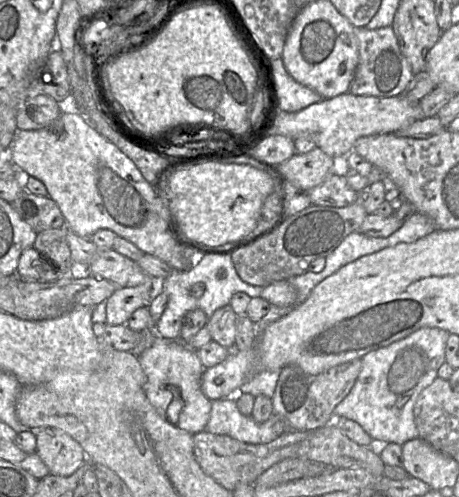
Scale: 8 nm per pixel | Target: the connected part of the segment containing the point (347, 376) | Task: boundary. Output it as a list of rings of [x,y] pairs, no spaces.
[[[360,358],[334,366],[316,375],[307,374],[296,365],[283,367],[271,398],[274,413],[284,417],[293,430],[316,430],[324,427],[335,407],[355,385],[361,367]]]

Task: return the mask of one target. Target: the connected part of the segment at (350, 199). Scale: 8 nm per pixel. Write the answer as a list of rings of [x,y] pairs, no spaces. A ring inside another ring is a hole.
[[[330,174],[324,182],[308,191],[312,205],[346,207],[356,202],[358,192],[351,189],[345,176]]]

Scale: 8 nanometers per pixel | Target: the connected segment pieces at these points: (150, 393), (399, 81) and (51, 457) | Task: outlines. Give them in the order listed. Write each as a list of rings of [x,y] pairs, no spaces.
[[[157,336],[152,346],[138,356],[138,360],[146,377],[145,394],[158,413],[192,435],[204,431],[212,401],[201,390],[204,368],[197,352],[178,340]]]
[[[392,26],[369,30],[356,28],[359,59],[349,92],[357,96],[394,97],[403,93],[414,74],[402,54]]]
[[[52,427],[36,431],[36,453],[51,475],[70,476],[87,459],[82,446],[66,432]]]

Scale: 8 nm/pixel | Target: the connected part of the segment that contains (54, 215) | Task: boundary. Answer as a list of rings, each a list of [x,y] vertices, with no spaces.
[[[23,188],[10,205],[36,233],[47,229],[66,228],[62,212],[49,196],[37,196]]]

